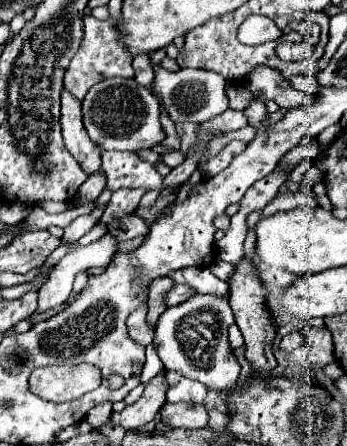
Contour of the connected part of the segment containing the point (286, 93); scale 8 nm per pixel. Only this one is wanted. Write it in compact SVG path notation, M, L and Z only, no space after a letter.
M257 66L257 68L253 68L253 72L249 72L247 90L251 90L251 94L263 102L273 100L281 108L289 108L289 110L315 102L315 98L311 94L305 94L305 92L293 88L281 76L281 72L277 72L275 68L269 68L269 66Z

